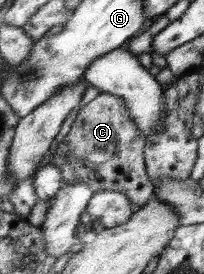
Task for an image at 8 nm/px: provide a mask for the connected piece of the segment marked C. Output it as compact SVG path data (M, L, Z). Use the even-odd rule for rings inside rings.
M103 92L79 110L71 131L57 144L48 164L61 169L64 182L83 181L93 192L115 190L125 194L133 204L143 206L155 200L156 189L146 173L146 140L125 110L125 102Z

